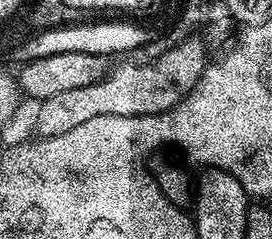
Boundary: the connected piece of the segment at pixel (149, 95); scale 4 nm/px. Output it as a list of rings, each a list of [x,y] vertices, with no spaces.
[[[194,36],[170,47],[159,59],[112,65],[107,77],[97,84],[89,84],[89,88],[73,88],[42,99],[38,103],[39,119],[35,122],[34,133],[41,138],[52,138],[78,128],[85,120],[93,120],[93,116],[141,116],[165,112],[199,83],[203,69],[209,64],[207,54],[209,50],[204,39]]]

